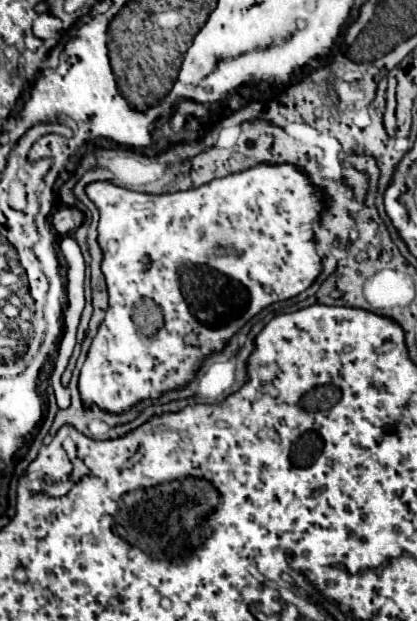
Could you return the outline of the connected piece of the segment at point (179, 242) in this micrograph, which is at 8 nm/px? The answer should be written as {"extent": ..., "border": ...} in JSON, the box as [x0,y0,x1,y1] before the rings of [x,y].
{"extent":[79,162,327,414],"border":[[[261,162],[199,188],[169,194],[133,192],[111,180],[91,182],[85,192],[101,212],[97,242],[103,252],[101,272],[109,294],[105,322],[93,338],[79,374],[85,410],[95,404],[103,412],[123,414],[145,398],[159,398],[169,390],[187,386],[195,380],[201,358],[221,352],[231,336],[263,308],[307,290],[323,270],[315,246],[315,228],[327,208],[327,194],[297,164]]]}

